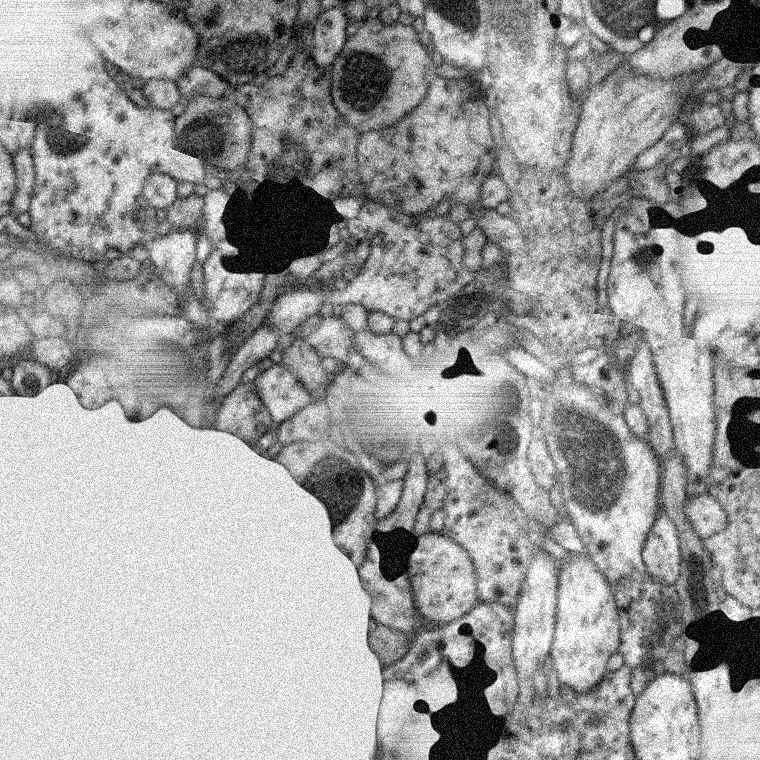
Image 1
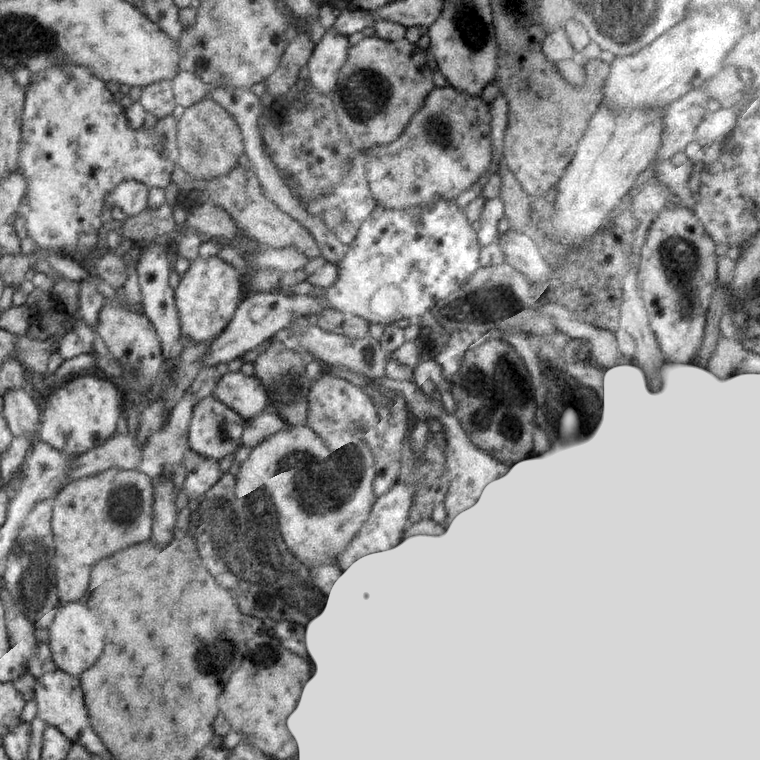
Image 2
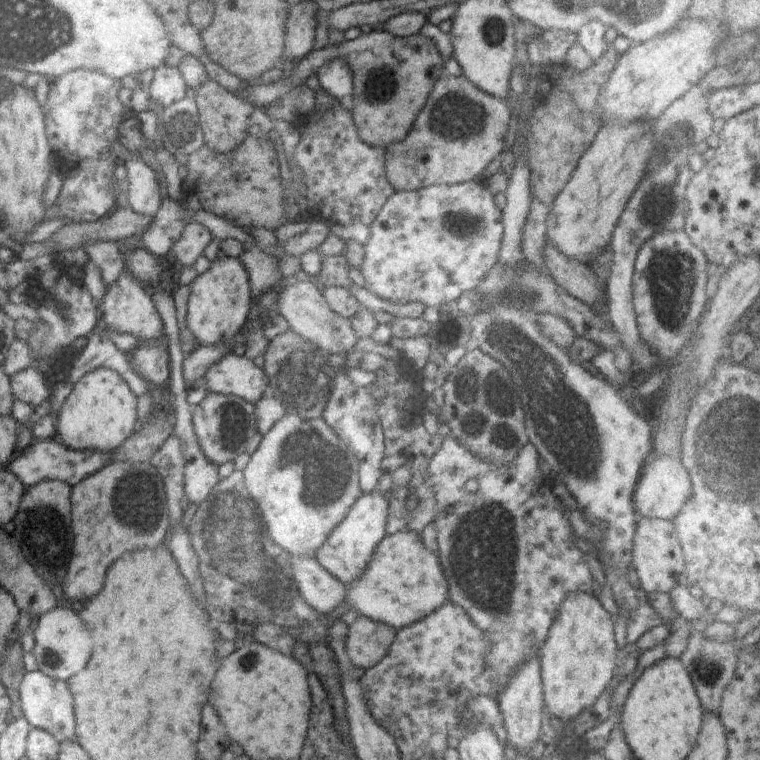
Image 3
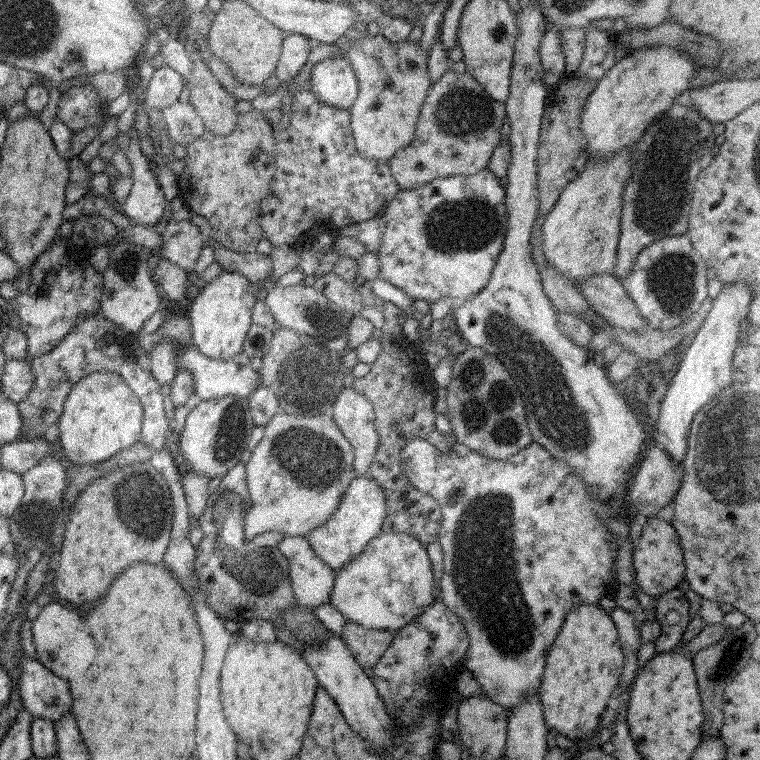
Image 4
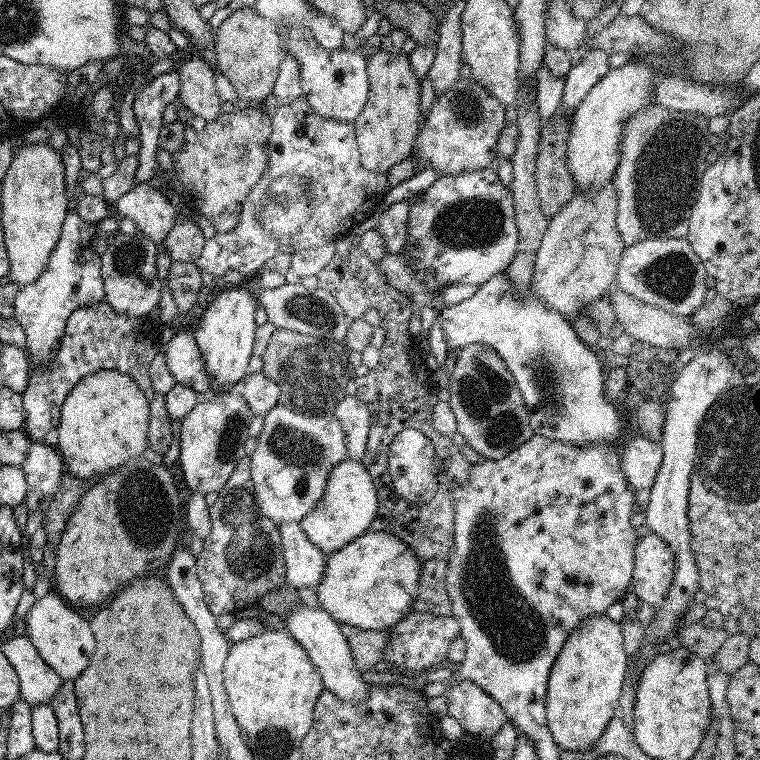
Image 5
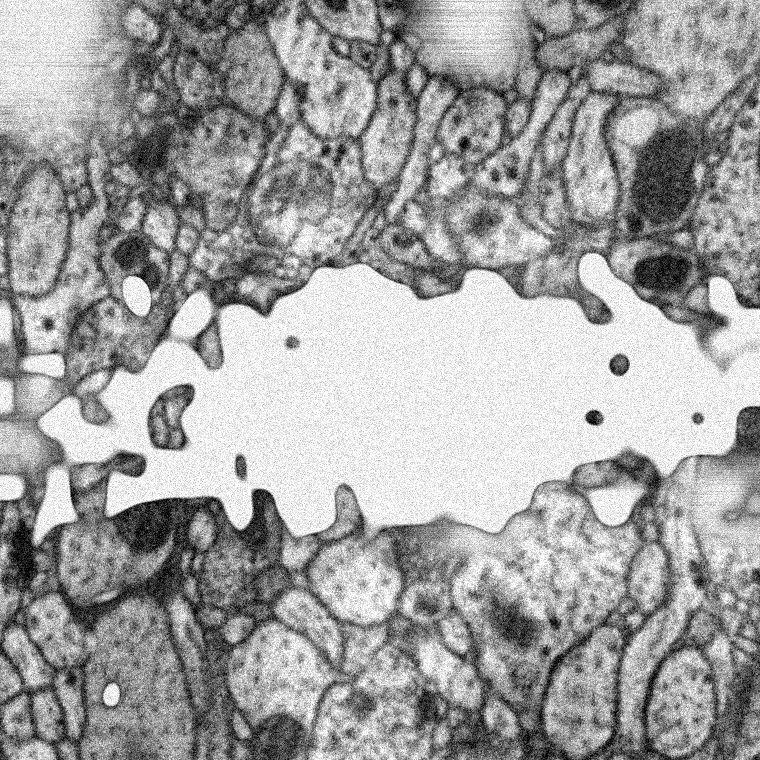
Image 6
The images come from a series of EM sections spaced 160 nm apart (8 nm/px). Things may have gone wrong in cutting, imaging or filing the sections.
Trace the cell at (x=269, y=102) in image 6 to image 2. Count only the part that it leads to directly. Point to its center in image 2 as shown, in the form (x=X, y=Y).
(x=239, y=35)

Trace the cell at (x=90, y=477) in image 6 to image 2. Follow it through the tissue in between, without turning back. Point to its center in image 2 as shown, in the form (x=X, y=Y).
(x=83, y=413)

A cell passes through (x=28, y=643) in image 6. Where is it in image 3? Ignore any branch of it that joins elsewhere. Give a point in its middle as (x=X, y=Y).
(x=48, y=705)

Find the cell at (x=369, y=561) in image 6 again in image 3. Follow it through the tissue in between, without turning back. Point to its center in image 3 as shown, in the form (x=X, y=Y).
(x=403, y=584)

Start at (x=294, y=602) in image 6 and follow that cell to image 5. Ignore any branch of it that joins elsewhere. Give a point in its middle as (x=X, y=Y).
(x=315, y=630)

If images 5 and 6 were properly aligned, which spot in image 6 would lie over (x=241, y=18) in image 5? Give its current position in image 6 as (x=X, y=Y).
(x=241, y=18)

